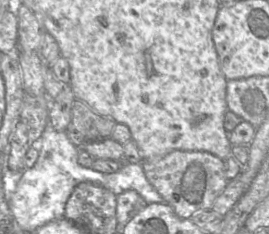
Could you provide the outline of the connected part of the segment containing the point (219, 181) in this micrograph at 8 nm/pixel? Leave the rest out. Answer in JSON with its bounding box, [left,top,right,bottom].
[142,150,229,218]

